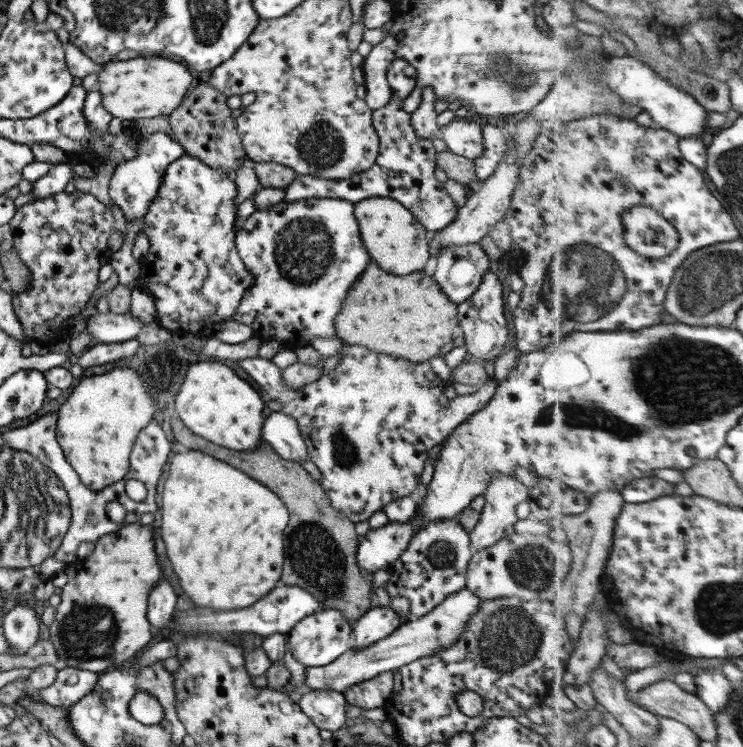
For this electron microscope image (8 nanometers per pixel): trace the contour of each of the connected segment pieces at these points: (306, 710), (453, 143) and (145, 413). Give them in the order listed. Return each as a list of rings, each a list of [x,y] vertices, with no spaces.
[[[306,690],[297,697],[298,708],[320,730],[335,731],[343,727],[345,700],[339,692],[331,690]]]
[[[454,117],[449,124],[438,127],[436,136],[443,140],[447,150],[457,156],[470,161],[481,156],[483,137],[480,125],[473,121]]]
[[[113,368],[105,373],[86,376],[78,379],[71,387],[71,393],[57,410],[55,438],[65,460],[77,473],[85,489],[98,492],[125,476],[129,466],[128,458],[137,432],[145,428],[153,414],[149,396],[151,395],[147,394],[147,390],[143,388],[143,382],[139,380],[139,376],[129,368]]]

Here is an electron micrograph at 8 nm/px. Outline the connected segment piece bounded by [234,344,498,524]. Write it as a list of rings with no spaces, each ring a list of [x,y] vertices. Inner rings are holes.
[[[343,344],[337,358],[333,370],[323,373],[315,382],[295,389],[285,386],[279,368],[270,360],[243,358],[234,364],[236,370],[256,388],[264,389],[269,400],[281,403],[281,412],[294,418],[305,441],[307,458],[320,472],[320,488],[329,498],[331,507],[355,524],[366,521],[387,503],[408,496],[418,486],[425,458],[433,446],[440,444],[461,421],[484,407],[498,383],[494,377],[489,377],[474,393],[447,399],[443,396],[443,389],[448,382],[439,379],[427,361],[411,363],[363,346],[346,344]]]

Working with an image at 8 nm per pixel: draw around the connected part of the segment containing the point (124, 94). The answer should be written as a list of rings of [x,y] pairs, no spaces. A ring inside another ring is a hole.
[[[140,56],[123,61],[114,59],[113,61],[103,63],[103,68],[99,69],[97,73],[98,75],[96,78],[95,87],[99,89],[99,93],[101,93],[101,105],[103,105],[103,108],[109,111],[113,117],[120,118],[121,120],[134,120],[135,118],[153,118],[154,116],[159,116],[162,114],[168,115],[171,111],[173,111],[173,109],[179,106],[179,103],[181,103],[181,101],[184,99],[188,90],[191,89],[191,83],[193,83],[193,76],[191,76],[185,65],[182,65],[179,62],[165,57]]]

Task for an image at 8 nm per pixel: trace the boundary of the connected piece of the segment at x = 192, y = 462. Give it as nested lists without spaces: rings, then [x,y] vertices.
[[[177,449],[175,454],[169,458],[169,472],[167,478],[163,480],[163,490],[161,490],[161,522],[158,526],[157,534],[161,536],[166,555],[173,566],[173,572],[177,576],[177,582],[183,590],[183,594],[195,604],[195,606],[205,606],[211,610],[235,610],[246,606],[251,606],[257,599],[265,596],[275,586],[275,582],[280,580],[282,560],[284,557],[284,528],[288,524],[288,512],[282,500],[277,498],[267,487],[261,486],[260,482],[251,480],[240,470],[235,470],[215,458],[193,450]]]

